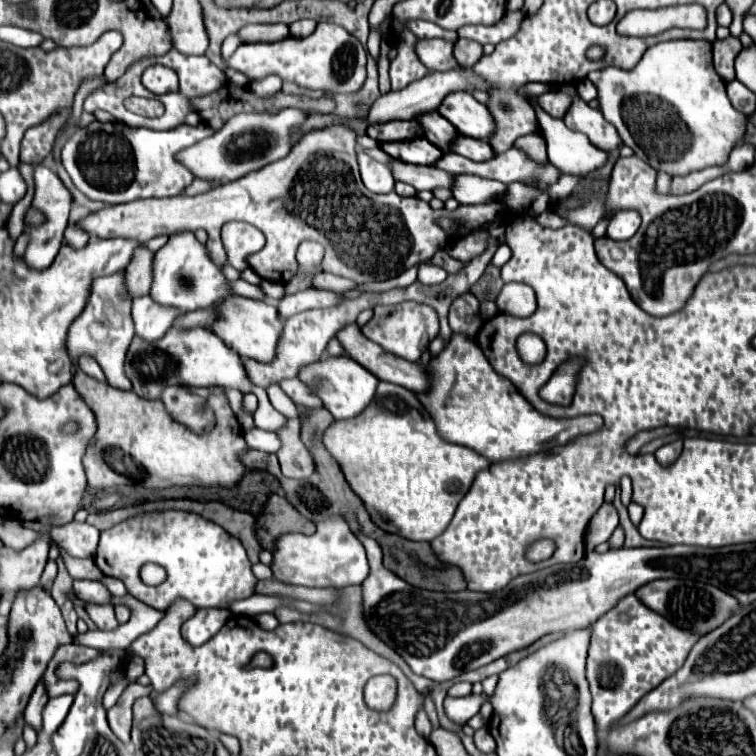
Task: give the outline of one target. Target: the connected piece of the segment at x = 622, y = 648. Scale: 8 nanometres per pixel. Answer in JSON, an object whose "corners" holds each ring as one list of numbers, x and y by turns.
{"corners":[[635,595,623,597,611,611,591,625,591,647,587,657,587,681,593,695,593,717,597,735,603,739,611,725,621,719,643,695,671,677,699,641,695,633,671,625,659,613,647,609]]}

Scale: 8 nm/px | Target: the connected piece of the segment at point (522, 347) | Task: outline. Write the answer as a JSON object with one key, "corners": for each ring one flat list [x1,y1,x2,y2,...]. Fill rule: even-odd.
{"corners":[[521,335,519,341,517,341,517,349,519,349,519,355,523,361,529,361,529,363,537,363,543,359,545,355,545,343,543,339,539,339,537,335]]}

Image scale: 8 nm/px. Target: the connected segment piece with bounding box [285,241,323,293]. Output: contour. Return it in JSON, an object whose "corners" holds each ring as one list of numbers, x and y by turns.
{"corners":[[303,241,297,249,297,263,299,263,299,273,285,285,287,293,297,293,307,287,311,287,311,281,315,275,321,273,319,265,323,261,323,247,313,241]]}

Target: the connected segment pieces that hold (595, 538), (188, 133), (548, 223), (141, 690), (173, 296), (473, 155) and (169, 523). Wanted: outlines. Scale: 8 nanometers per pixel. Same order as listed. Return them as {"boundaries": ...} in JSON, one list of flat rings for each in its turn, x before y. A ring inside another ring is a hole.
{"boundaries":[[[605,503,597,513,595,517,591,519,589,523,589,533,587,533,587,547,593,549,595,545,599,543,605,543,611,533,615,531,615,527,619,525,619,517,617,517,617,511,613,505]],[[95,121,85,129,77,129,63,147,61,159,75,187,95,201,129,203,149,197,173,197,193,181,191,171,175,161,175,153,187,149,201,139,213,135,207,125,179,125,167,131,135,129,123,123]],[[545,211,545,213,541,213,539,217,537,217,537,221,543,225,543,227,548,227,551,229,561,229,563,225,567,225,569,221,563,221,557,213,553,213,553,211]],[[131,683,125,687,125,691,121,693,119,701,107,711,107,721,111,731,127,745,131,741,129,731,131,731,131,705,137,697,143,695,151,695,153,687,143,687,139,683]],[[175,233,169,237,167,245,163,245,155,253,153,263,153,283,151,297,161,305,173,305,183,311,195,311,215,305,219,299,233,295,229,281,221,275,219,267,207,257,205,245,201,245,193,233]],[[459,135,459,141,455,141,455,149,451,149,451,151,467,157,471,161,487,161,495,155,487,141,479,141,473,137,463,137,463,135]],[[171,509,163,513,141,513,139,517,131,517,131,521,121,521,101,531,95,565,103,575,123,581,129,595,157,611,165,611,177,597,191,601,196,608,227,609,229,602,251,597,257,581,245,549,235,537,195,513],[145,563,163,565,167,581,159,587,141,585,139,569]]]}

